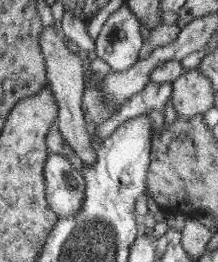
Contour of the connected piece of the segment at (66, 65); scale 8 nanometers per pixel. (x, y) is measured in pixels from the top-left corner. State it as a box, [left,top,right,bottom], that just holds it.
[40,26,96,166]

